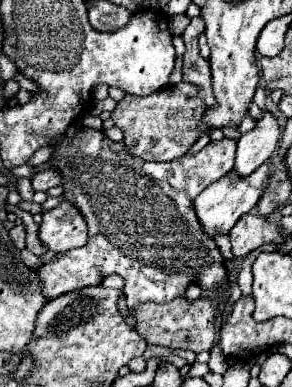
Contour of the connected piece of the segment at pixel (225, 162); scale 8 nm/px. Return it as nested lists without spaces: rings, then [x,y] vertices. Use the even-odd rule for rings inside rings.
[[[80,128],[72,142],[56,142],[50,162],[62,174],[64,200],[74,204],[88,222],[90,240],[84,248],[68,250],[56,254],[54,260],[38,268],[38,278],[42,284],[42,294],[46,300],[54,300],[66,292],[74,292],[86,286],[98,286],[98,278],[108,274],[118,274],[124,278],[124,292],[128,306],[134,308],[142,302],[170,302],[178,294],[184,294],[188,284],[198,280],[204,290],[214,286],[226,288],[226,268],[224,258],[214,240],[210,240],[194,214],[194,198],[212,182],[220,180],[232,170],[236,152],[236,140],[222,138],[218,142],[208,142],[196,154],[184,154],[172,162],[144,162],[126,152],[120,142],[112,142],[102,130]]]

